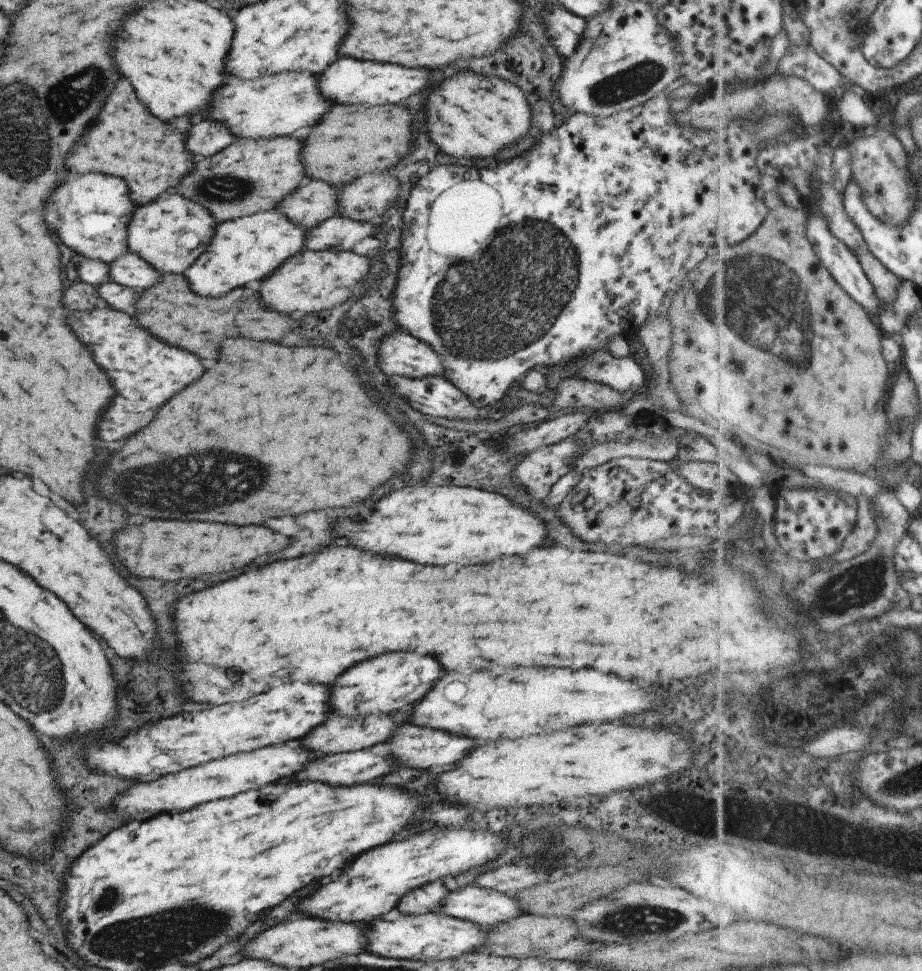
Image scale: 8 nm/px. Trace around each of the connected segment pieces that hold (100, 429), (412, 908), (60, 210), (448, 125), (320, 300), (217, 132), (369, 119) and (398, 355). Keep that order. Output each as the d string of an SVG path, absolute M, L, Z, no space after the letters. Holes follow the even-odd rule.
M101 305L101 308L95 308L95 310L89 310L89 312L69 312L67 326L73 328L75 338L87 350L93 350L95 364L99 364L99 368L103 368L103 372L107 372L107 376L111 380L111 388L115 392L115 396L111 398L111 404L109 404L109 412L103 410L103 416L97 420L95 432L97 432L99 440L105 440L105 442L107 440L121 440L121 438L127 438L129 434L141 430L143 426L147 426L147 422L153 418L155 410L165 400L169 400L185 384L199 378L201 372L203 372L203 366L199 364L199 360L195 356L185 354L183 350L179 350L177 347L173 348L173 346L151 336L138 325L133 316L116 311L113 307Z
M437 879L421 887L413 887L407 894L401 895L394 906L400 913L420 915L426 912L435 913L445 896L447 889Z
M73 174L65 176L49 194L49 202L43 208L43 222L73 252L107 264L127 251L126 224L134 205L123 180L103 174Z
M463 70L463 72L455 72L451 78L443 80L439 86L431 88L431 92L427 94L427 102L425 102L425 129L427 129L427 136L430 138L430 141L444 153L463 158L477 157L480 160L489 162L493 160L493 154L495 154L497 150L500 151L504 146L507 146L507 144L515 142L525 135L529 128L529 119L531 116L529 110L530 104L525 101L525 94L508 80L501 80L501 78L495 78L495 76L479 76L479 74L473 74L473 72L469 72L469 70Z
M299 251L290 259L282 262L278 268L259 282L257 292L260 304L270 311L289 315L291 312L309 314L327 310L341 304L352 294L360 292L363 278L371 263L363 255L351 251Z
M201 120L193 124L191 130L187 132L185 149L193 158L198 159L215 154L217 150L225 148L231 142L233 136L227 132L225 126L211 120Z
M333 104L327 110L327 116L309 128L307 138L303 140L301 164L309 178L323 180L332 187L351 182L357 176L369 172L381 172L397 160L406 157L412 143L409 132L409 112L399 106L343 106ZM353 128L359 128L359 144L353 144Z
M399 330L387 333L379 342L377 358L381 372L399 374L407 378L442 376L443 367L439 355L430 346L417 341L409 333Z

